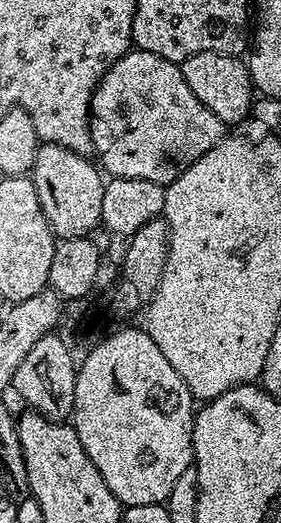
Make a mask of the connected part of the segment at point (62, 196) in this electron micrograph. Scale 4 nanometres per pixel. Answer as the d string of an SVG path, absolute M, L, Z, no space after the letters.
M41 142L30 178L53 235L61 240L88 237L95 227L101 226L102 193L106 179L101 168L89 156L74 153L62 145Z

